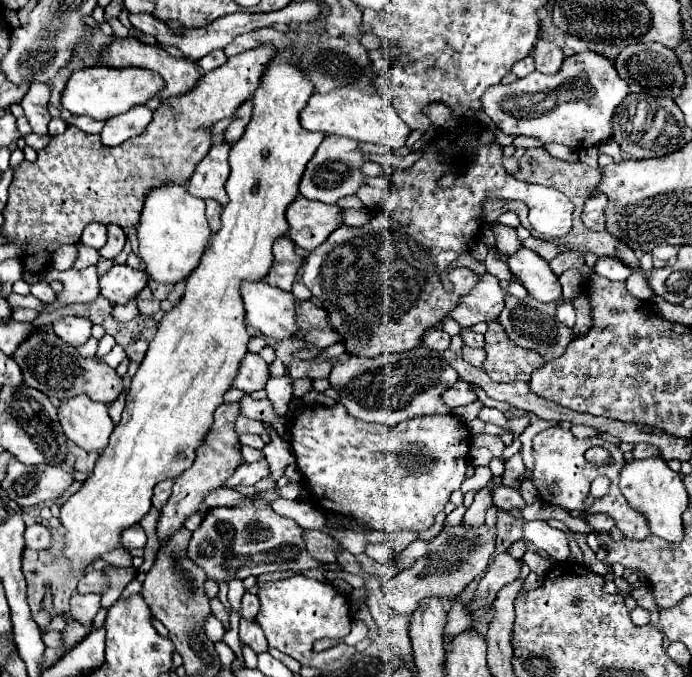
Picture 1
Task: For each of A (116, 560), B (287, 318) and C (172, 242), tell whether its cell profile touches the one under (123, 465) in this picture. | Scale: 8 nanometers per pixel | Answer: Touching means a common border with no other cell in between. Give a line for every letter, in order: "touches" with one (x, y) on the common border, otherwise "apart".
A: touches (110, 551)
B: touches (243, 301)
C: touches (201, 257)

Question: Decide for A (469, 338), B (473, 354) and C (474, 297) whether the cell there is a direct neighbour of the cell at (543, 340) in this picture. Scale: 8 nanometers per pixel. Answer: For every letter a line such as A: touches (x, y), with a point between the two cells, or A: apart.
A: apart
B: apart
C: touches (503, 307)

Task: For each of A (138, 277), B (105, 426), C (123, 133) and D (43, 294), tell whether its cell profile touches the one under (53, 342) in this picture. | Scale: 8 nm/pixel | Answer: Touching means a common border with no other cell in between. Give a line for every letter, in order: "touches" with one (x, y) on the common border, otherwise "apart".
A: apart
B: touches (87, 396)
C: apart
D: apart

